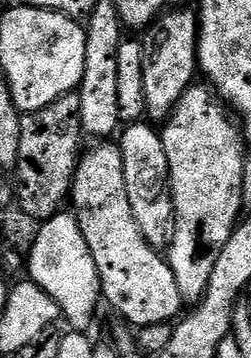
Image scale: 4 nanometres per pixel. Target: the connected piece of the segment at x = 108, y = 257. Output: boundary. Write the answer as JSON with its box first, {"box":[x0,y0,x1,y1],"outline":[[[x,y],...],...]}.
{"box":[71,142,183,329],"outline":[[[113,142],[94,143],[97,145],[90,152],[88,149],[77,161],[71,193],[71,208],[95,260],[104,303],[109,303],[122,316],[118,317],[134,329],[176,321],[182,315],[183,301],[179,294],[179,286],[175,286],[175,274],[166,257],[158,249],[151,247],[147,238],[143,238],[139,222],[135,222],[133,217],[131,202],[127,202],[127,190],[123,182],[123,154],[116,143],[109,143]]]}

